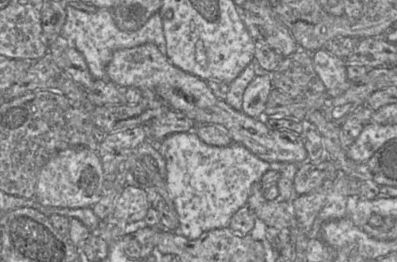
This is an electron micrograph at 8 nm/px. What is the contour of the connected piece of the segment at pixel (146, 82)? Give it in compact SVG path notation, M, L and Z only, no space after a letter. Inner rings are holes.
M153 43L115 51L106 72L106 79L118 87L152 91L172 110L183 112L198 124L222 125L233 142L239 143L264 161L301 164L307 160L307 151L299 135L272 129L260 119L234 109L225 100L214 95L207 81L173 65L166 54Z

